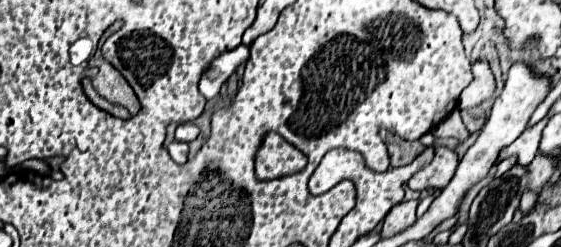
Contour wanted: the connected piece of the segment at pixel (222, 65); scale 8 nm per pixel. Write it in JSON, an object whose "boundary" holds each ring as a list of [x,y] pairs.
{"boundary":[[[237,46],[231,52],[221,54],[219,58],[215,58],[215,62],[211,62],[211,66],[205,70],[203,78],[199,80],[199,92],[211,100],[219,94],[221,86],[225,84],[225,80],[237,70],[239,64],[245,64],[249,58],[249,48],[247,46]]]}

